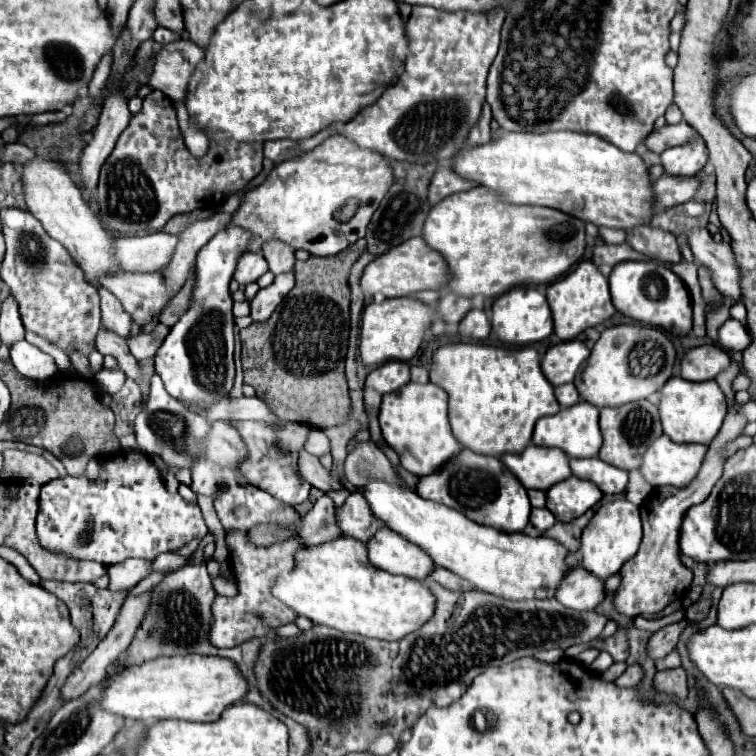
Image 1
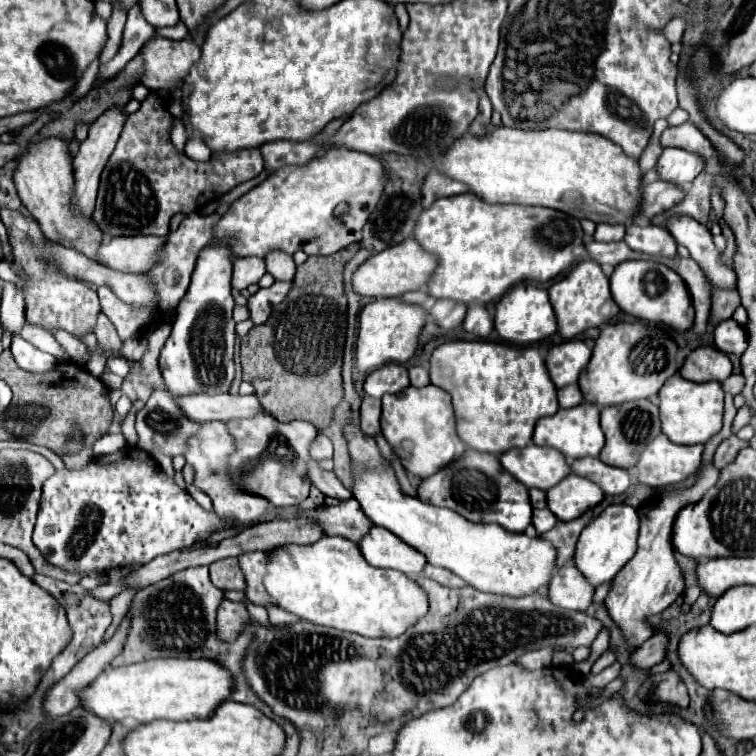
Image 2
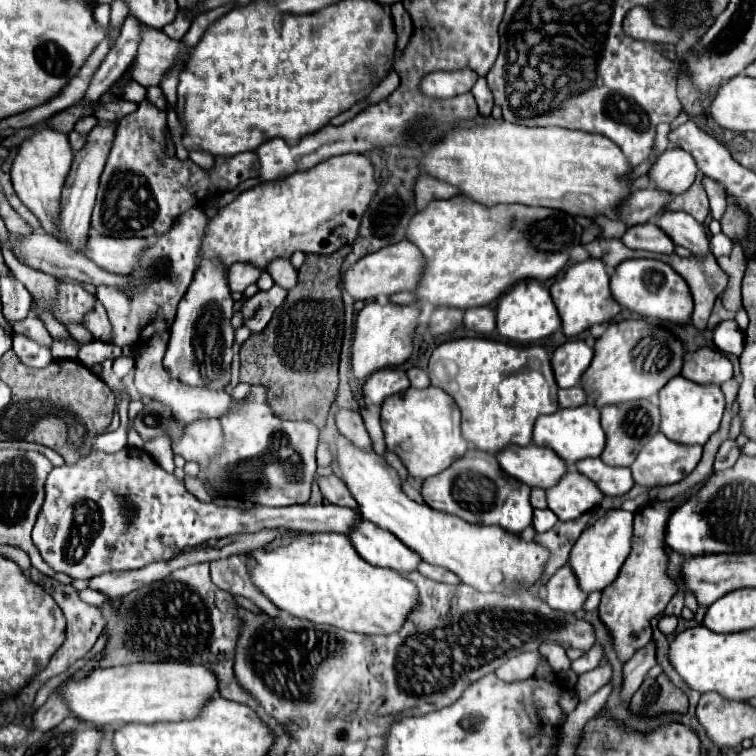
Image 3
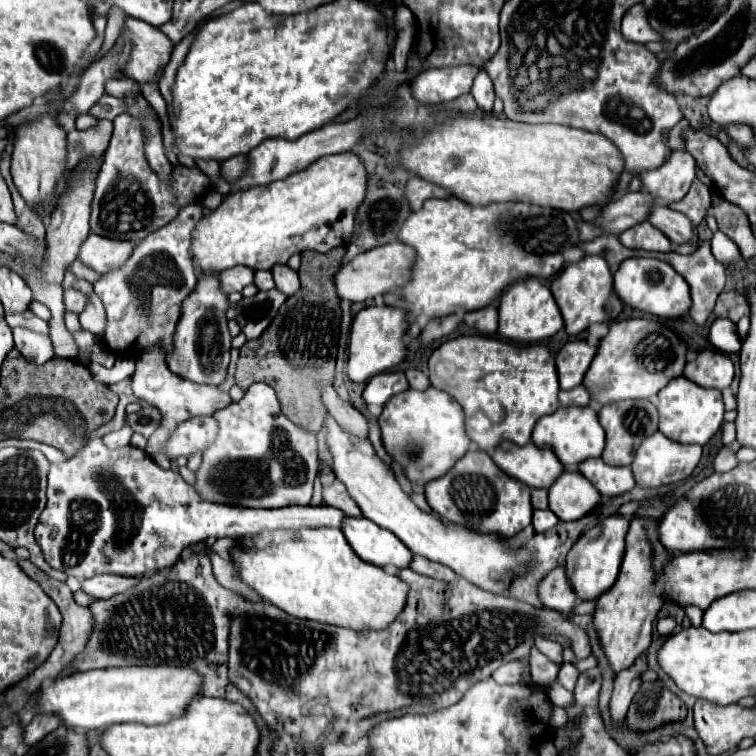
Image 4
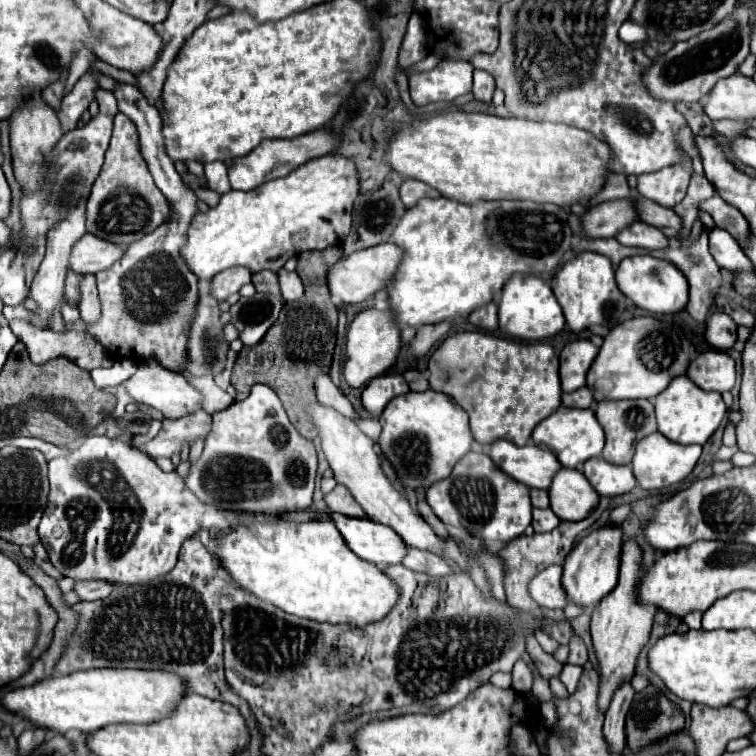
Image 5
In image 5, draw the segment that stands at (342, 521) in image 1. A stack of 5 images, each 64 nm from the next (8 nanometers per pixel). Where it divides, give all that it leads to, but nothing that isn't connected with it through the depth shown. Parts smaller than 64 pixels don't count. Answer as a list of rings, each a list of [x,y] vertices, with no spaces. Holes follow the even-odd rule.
[[[86,436],[68,456],[50,460],[48,478],[48,506],[38,536],[54,568],[76,580],[102,578],[126,586],[150,582],[176,566],[184,540],[200,530],[230,532],[234,526],[254,522],[330,520],[328,508],[276,516],[214,508],[200,502],[176,472],[162,472],[150,456],[108,436]]]

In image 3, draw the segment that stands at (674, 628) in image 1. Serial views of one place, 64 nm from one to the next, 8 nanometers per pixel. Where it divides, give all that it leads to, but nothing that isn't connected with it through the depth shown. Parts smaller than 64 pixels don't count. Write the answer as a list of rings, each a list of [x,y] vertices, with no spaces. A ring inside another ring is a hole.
[[[650,642],[644,648],[640,648],[626,664],[624,664],[624,700],[630,700],[632,694],[640,688],[644,682],[648,670],[656,666],[656,644]]]

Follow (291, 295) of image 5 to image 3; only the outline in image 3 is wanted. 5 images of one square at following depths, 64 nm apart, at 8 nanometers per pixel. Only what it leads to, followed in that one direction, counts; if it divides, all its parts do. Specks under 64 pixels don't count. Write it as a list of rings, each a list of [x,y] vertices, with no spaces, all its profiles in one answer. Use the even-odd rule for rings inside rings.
[[[274,258],[268,266],[266,266],[266,272],[274,278],[274,282],[286,290],[290,290],[294,284],[296,284],[296,270],[294,266],[290,264],[288,258]]]

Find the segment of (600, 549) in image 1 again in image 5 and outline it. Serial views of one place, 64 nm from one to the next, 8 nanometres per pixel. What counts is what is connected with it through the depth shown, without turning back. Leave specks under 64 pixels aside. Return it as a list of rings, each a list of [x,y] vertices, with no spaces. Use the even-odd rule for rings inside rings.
[[[606,524],[598,530],[592,530],[584,536],[566,556],[564,562],[564,576],[562,586],[568,598],[588,610],[592,610],[598,600],[602,600],[612,588],[616,588],[618,568],[620,568],[620,552],[622,552],[622,526],[620,524]]]

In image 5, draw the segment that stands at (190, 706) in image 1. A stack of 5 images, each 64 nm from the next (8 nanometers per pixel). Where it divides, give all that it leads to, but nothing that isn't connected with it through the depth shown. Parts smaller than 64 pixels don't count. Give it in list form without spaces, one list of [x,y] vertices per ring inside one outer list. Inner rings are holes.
[[[86,670],[68,676],[52,676],[28,688],[18,688],[2,698],[2,704],[16,714],[28,718],[34,726],[50,728],[66,734],[68,730],[94,732],[108,724],[132,722],[152,724],[166,718],[172,708],[188,694],[188,686],[180,674],[164,670]]]

